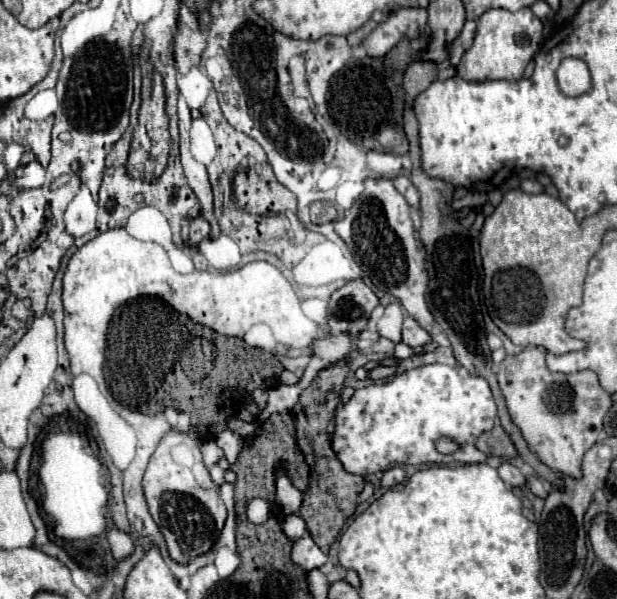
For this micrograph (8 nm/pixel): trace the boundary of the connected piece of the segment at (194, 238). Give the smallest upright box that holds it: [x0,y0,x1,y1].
[189,215,209,245]

